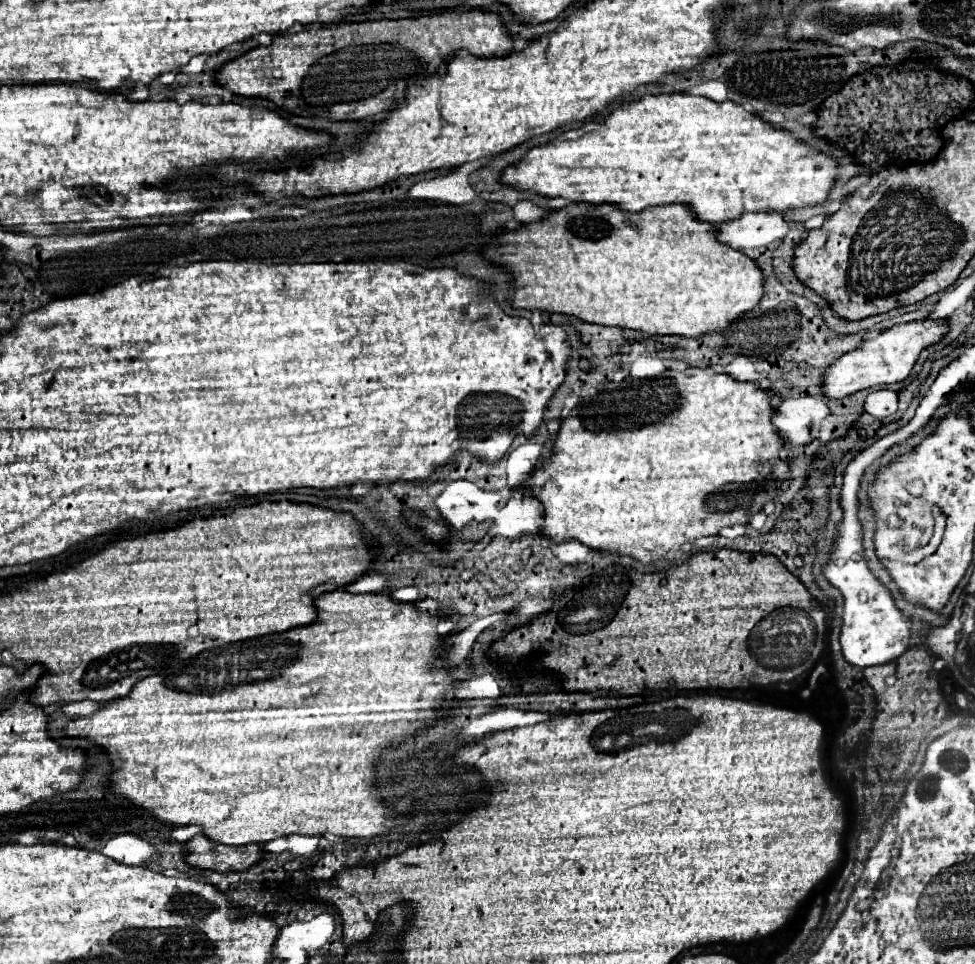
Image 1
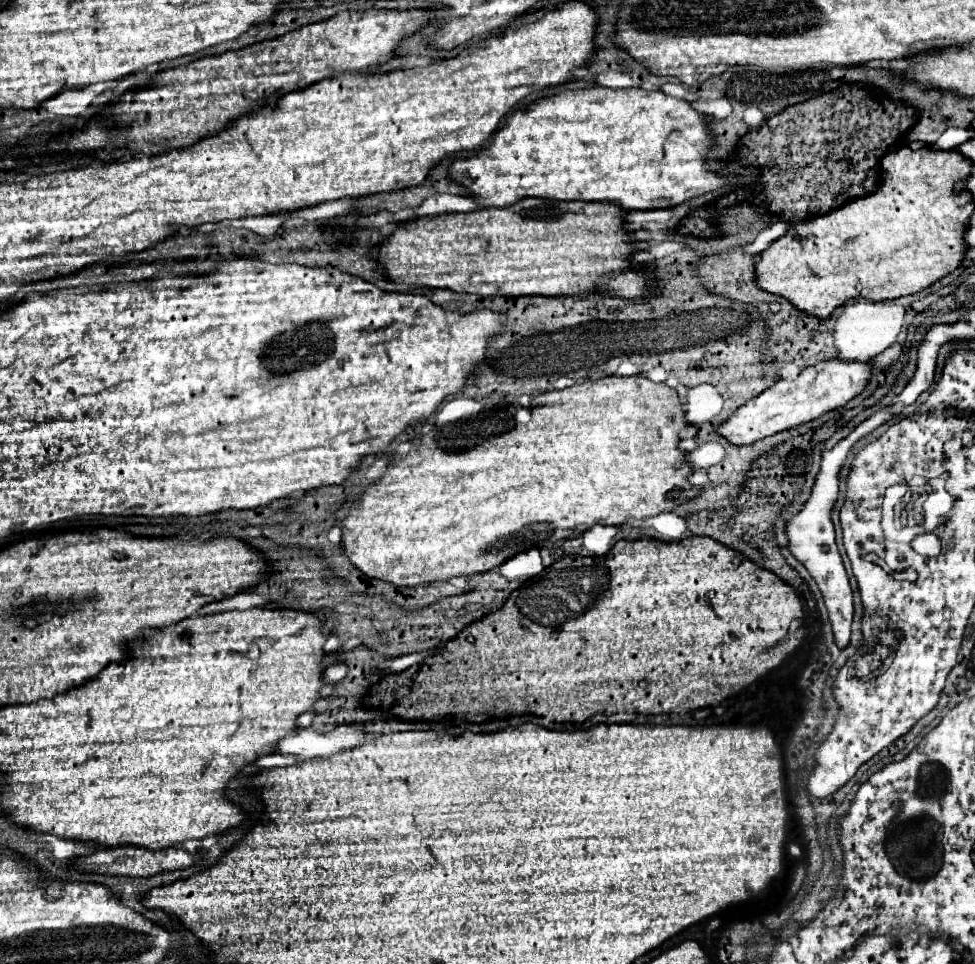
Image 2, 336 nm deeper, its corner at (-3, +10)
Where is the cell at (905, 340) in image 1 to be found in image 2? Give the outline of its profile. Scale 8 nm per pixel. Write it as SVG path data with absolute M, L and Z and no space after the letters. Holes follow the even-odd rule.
M827 360L813 366L807 366L799 372L795 380L777 380L771 388L759 394L755 400L743 404L725 424L721 424L719 434L725 436L731 444L743 446L753 444L761 438L773 436L781 430L795 428L803 422L815 420L839 406L845 406L849 400L859 396L867 386L873 372L873 362L845 362L845 360Z

